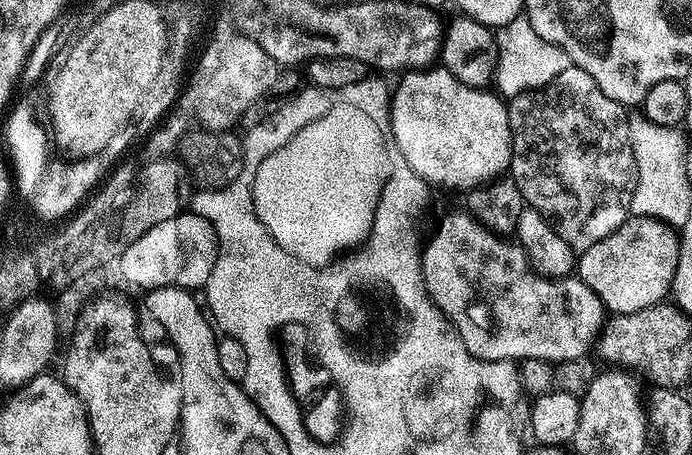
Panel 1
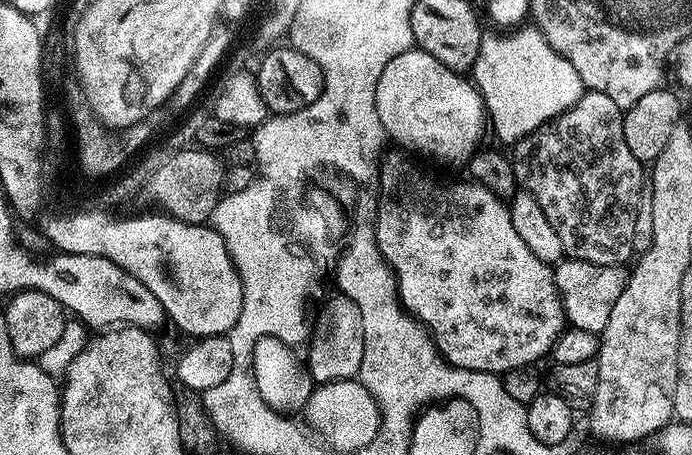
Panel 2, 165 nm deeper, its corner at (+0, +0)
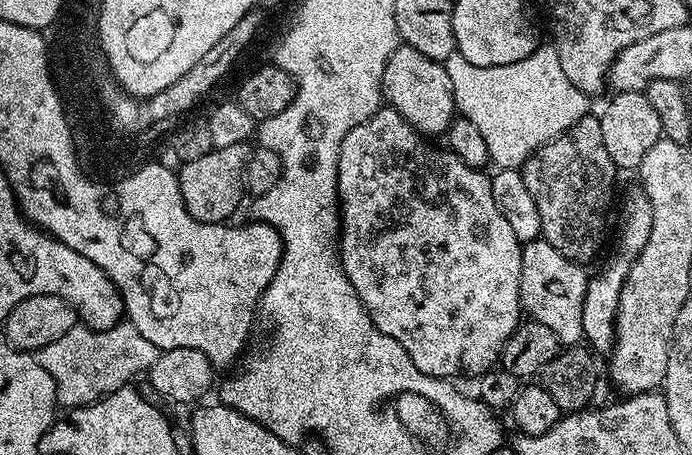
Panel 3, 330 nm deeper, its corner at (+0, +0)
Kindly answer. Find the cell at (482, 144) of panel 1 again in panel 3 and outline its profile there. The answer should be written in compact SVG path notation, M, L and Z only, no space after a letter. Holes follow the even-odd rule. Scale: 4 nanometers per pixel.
M397 46L392 51L384 67L380 86L383 99L425 137L433 138L439 132L440 135L447 133L457 115L456 94L447 67L439 60L426 58L426 54L413 48Z

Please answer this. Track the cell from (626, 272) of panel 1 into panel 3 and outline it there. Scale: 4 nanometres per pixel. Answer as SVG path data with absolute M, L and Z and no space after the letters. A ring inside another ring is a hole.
M544 239L534 240L523 245L522 256L522 286L520 287L520 300L525 313L532 312L531 319L542 326L550 326L554 334L558 334L561 345L576 346L584 340L584 327L582 326L583 306L588 290L589 273L584 273L579 263L567 260L554 246L547 244Z

